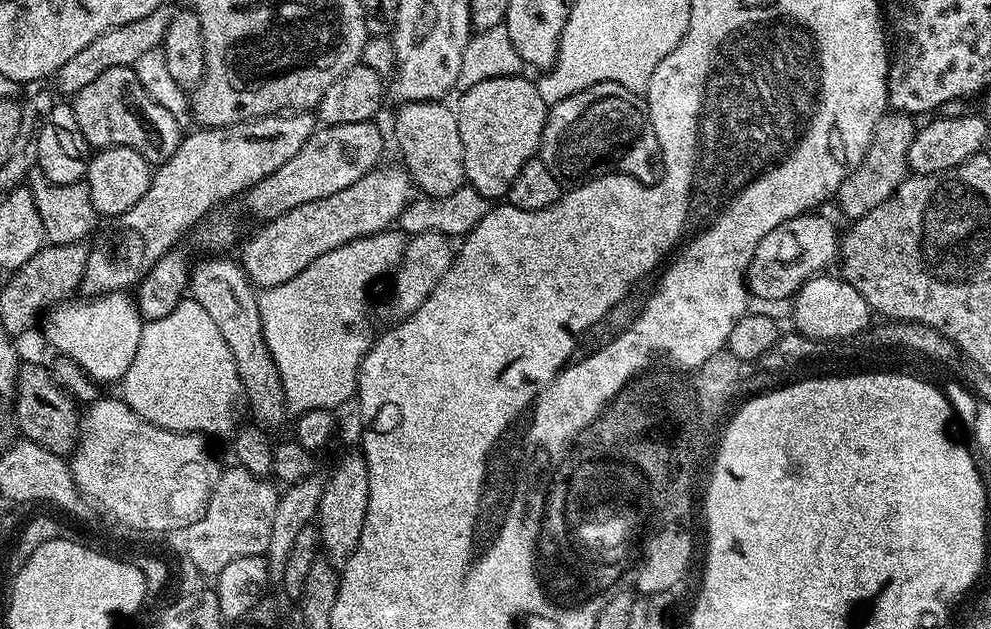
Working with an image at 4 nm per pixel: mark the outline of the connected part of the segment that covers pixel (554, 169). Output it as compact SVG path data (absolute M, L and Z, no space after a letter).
M602 82L551 105L540 139L538 158L548 167L550 174L562 182L583 182L615 174L632 176L644 184L655 184L662 168L662 136L656 133L656 128L648 117L648 101L641 93L626 90L626 86L614 82Z

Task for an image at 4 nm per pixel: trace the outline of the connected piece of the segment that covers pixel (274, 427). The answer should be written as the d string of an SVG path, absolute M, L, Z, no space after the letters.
M212 254L209 260L200 260L193 263L190 268L190 296L195 300L206 314L210 314L210 322L218 326L218 334L226 338L226 346L230 346L230 354L234 354L236 363L236 373L240 376L243 395L246 397L246 404L252 407L252 416L257 425L269 434L280 432L284 428L284 423L288 420L289 405L285 401L283 382L280 381L280 374L272 361L272 356L267 350L267 344L263 340L262 322L258 314L258 304L256 302L257 289L251 280L248 279L244 269L240 267L235 259L223 260L223 255Z

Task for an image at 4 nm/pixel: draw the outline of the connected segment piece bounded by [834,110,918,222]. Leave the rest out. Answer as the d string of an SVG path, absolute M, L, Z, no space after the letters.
M892 110L878 122L868 152L858 167L848 173L848 177L842 182L834 197L835 203L840 203L841 210L849 216L849 221L858 221L866 214L870 214L874 206L882 206L886 198L896 193L900 183L908 179L910 175L908 155L918 131L918 124L912 120L915 119L909 113Z

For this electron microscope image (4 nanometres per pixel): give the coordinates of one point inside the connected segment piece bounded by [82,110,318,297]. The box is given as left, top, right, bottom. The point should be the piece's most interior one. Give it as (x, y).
(212, 164)

